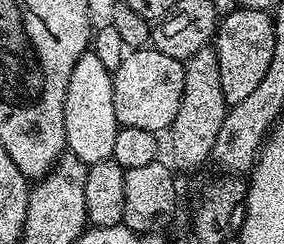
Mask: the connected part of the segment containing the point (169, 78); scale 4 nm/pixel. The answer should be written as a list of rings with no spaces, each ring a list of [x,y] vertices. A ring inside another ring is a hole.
[[[148,45],[138,49],[128,50],[121,61],[121,69],[113,72],[113,113],[117,113],[120,127],[136,127],[149,129],[156,133],[163,133],[170,128],[177,117],[177,109],[181,109],[181,93],[185,89],[184,60],[165,57],[165,53],[156,51]]]

